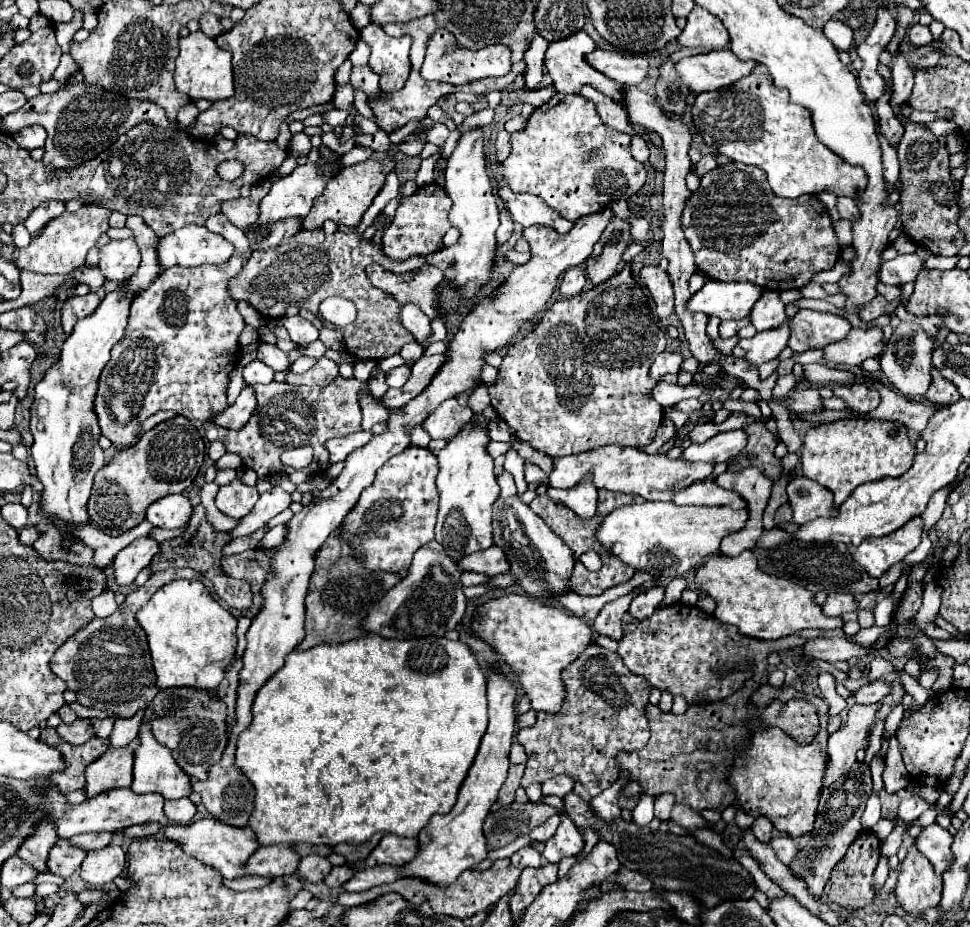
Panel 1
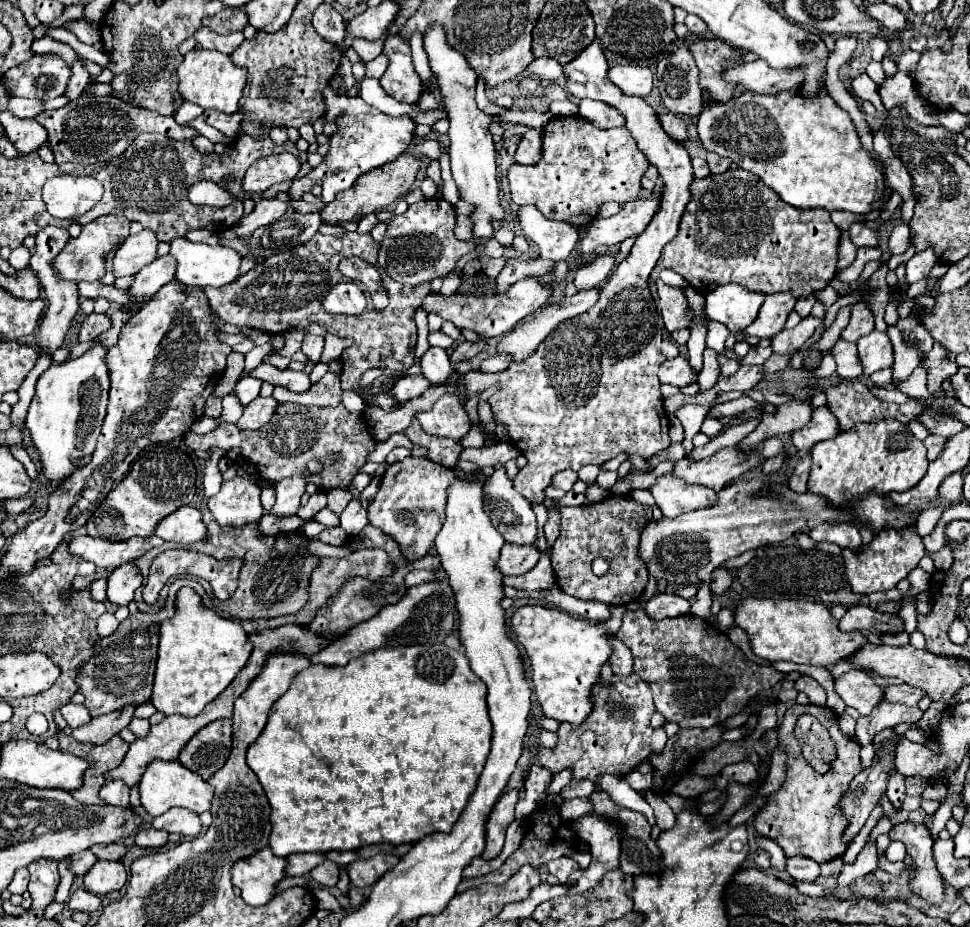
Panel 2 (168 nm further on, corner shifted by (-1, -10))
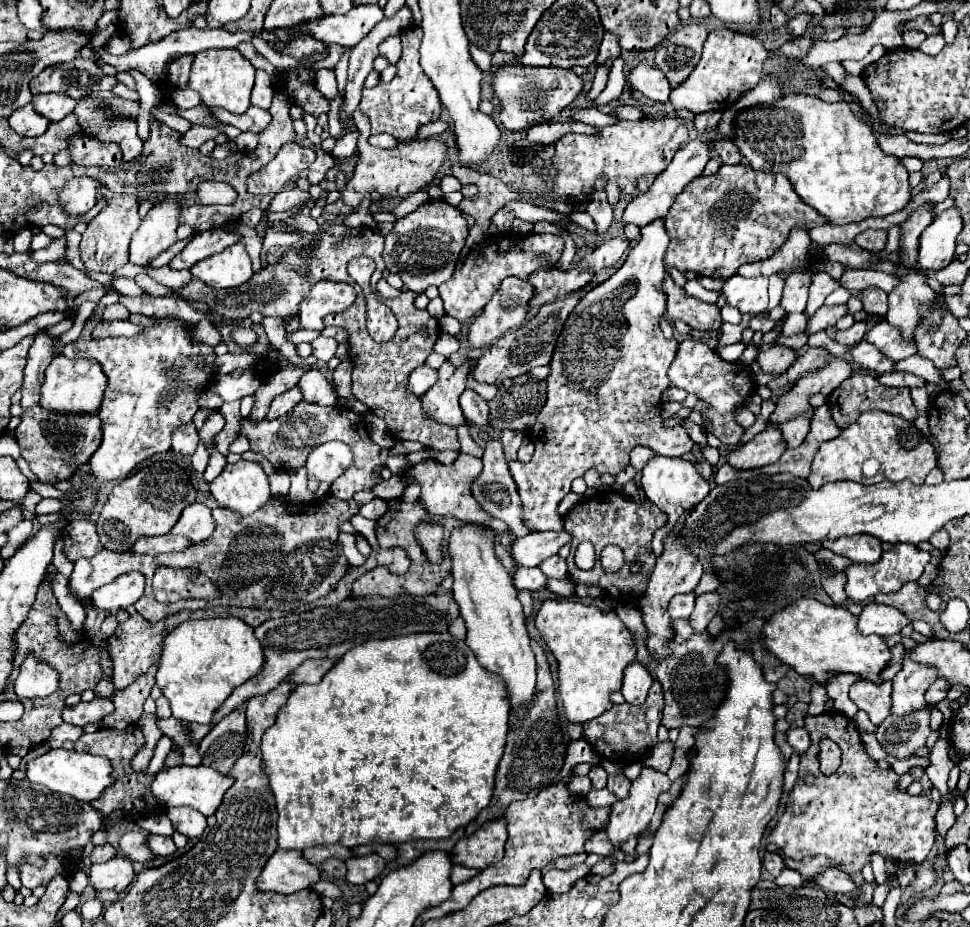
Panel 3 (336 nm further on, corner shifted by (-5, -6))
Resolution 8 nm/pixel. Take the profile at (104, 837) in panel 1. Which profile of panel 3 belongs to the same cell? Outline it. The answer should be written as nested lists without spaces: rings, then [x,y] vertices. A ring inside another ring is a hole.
[[[129,831],[119,841],[119,851],[131,861],[139,861],[143,865],[151,863],[155,859],[153,851],[147,847],[147,833],[143,831]]]

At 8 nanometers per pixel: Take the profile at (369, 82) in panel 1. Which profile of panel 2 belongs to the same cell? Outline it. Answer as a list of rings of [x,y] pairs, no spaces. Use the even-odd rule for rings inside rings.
[[[379,55],[379,57],[375,57],[373,61],[365,63],[365,77],[375,77],[375,79],[379,79],[385,69],[387,69],[387,57],[385,57],[385,55]]]

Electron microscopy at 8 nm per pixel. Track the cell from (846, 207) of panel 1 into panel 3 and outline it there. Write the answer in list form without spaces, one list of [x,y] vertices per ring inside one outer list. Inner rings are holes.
[[[867,229],[863,233],[859,233],[855,237],[855,243],[859,247],[863,247],[865,251],[871,251],[871,253],[879,253],[885,249],[887,245],[887,231],[875,231],[875,229]]]

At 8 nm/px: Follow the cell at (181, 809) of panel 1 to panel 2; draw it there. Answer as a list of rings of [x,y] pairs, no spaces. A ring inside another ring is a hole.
[[[171,807],[167,813],[155,817],[153,827],[163,829],[167,833],[179,833],[183,837],[195,837],[201,831],[201,821],[199,815],[183,807]]]

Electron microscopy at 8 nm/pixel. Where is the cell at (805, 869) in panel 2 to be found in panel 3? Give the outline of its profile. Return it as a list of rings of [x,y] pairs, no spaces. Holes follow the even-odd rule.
[[[829,867],[827,871],[823,871],[823,873],[815,879],[815,885],[821,887],[823,891],[829,891],[829,893],[849,895],[853,901],[859,899],[857,885],[855,885],[855,881],[851,879],[851,875],[839,871],[839,869],[835,869],[835,867]]]

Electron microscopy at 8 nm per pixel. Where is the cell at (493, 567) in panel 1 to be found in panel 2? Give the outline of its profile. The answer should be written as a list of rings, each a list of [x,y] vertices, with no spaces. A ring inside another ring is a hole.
[[[505,543],[501,549],[501,557],[497,561],[497,569],[501,575],[523,575],[539,561],[539,549],[535,547],[517,547]]]

